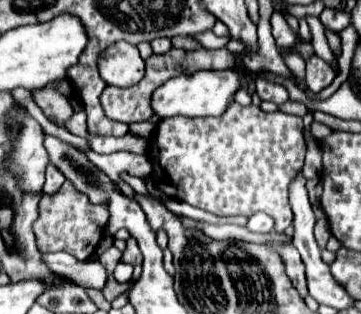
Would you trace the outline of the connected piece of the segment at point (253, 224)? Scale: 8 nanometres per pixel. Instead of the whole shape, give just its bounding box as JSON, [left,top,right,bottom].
[246,214,274,232]

